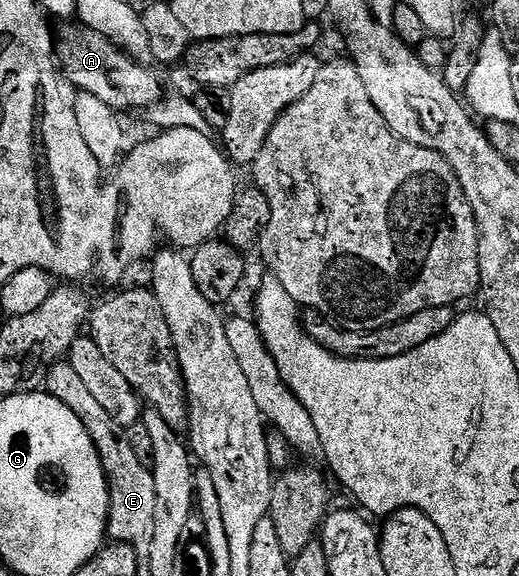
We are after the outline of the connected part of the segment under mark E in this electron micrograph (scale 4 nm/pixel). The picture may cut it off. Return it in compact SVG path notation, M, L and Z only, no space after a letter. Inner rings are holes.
M60 362L51 367L45 388L50 396L65 402L65 406L69 406L69 410L81 418L81 426L85 426L99 452L109 490L107 536L112 541L130 544L136 550L146 549L153 542L153 518L157 518L157 486L150 467L138 460L137 454L133 454L133 446L129 446L124 429L113 422L108 412L95 401L93 394L89 394L70 362Z

